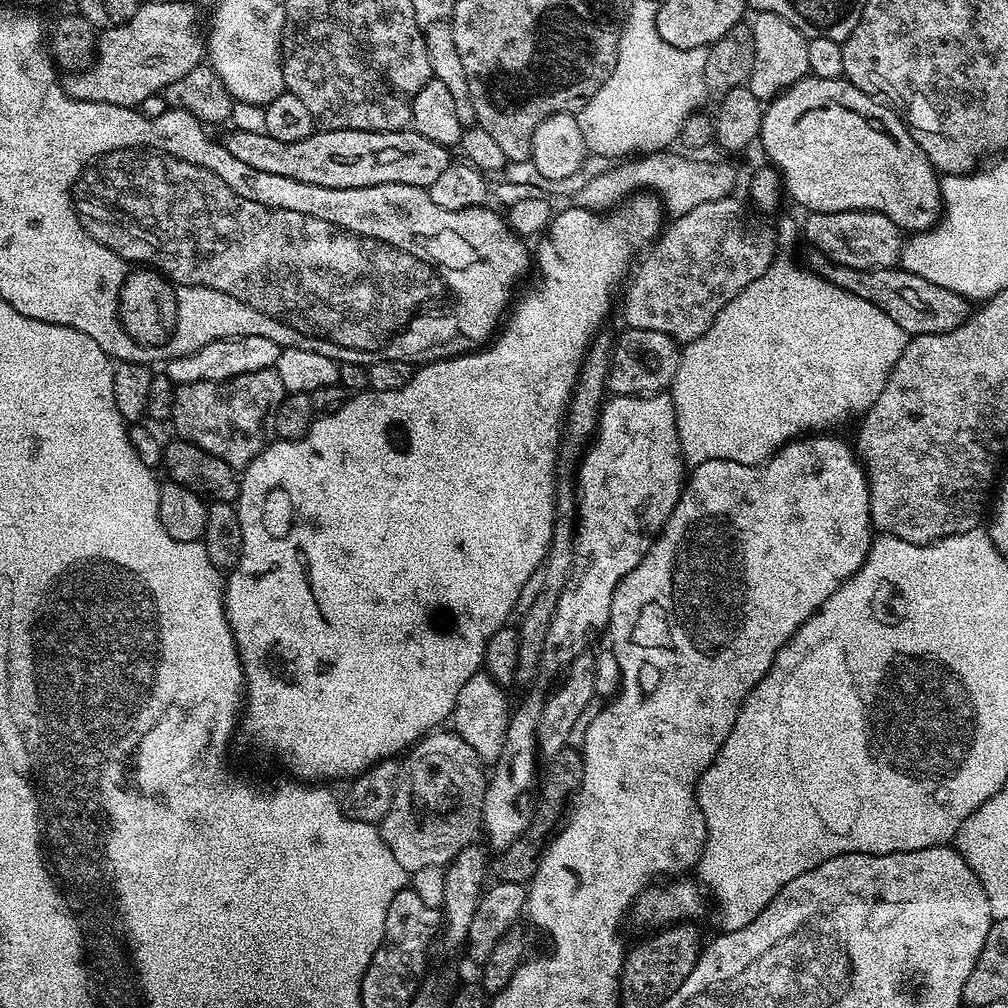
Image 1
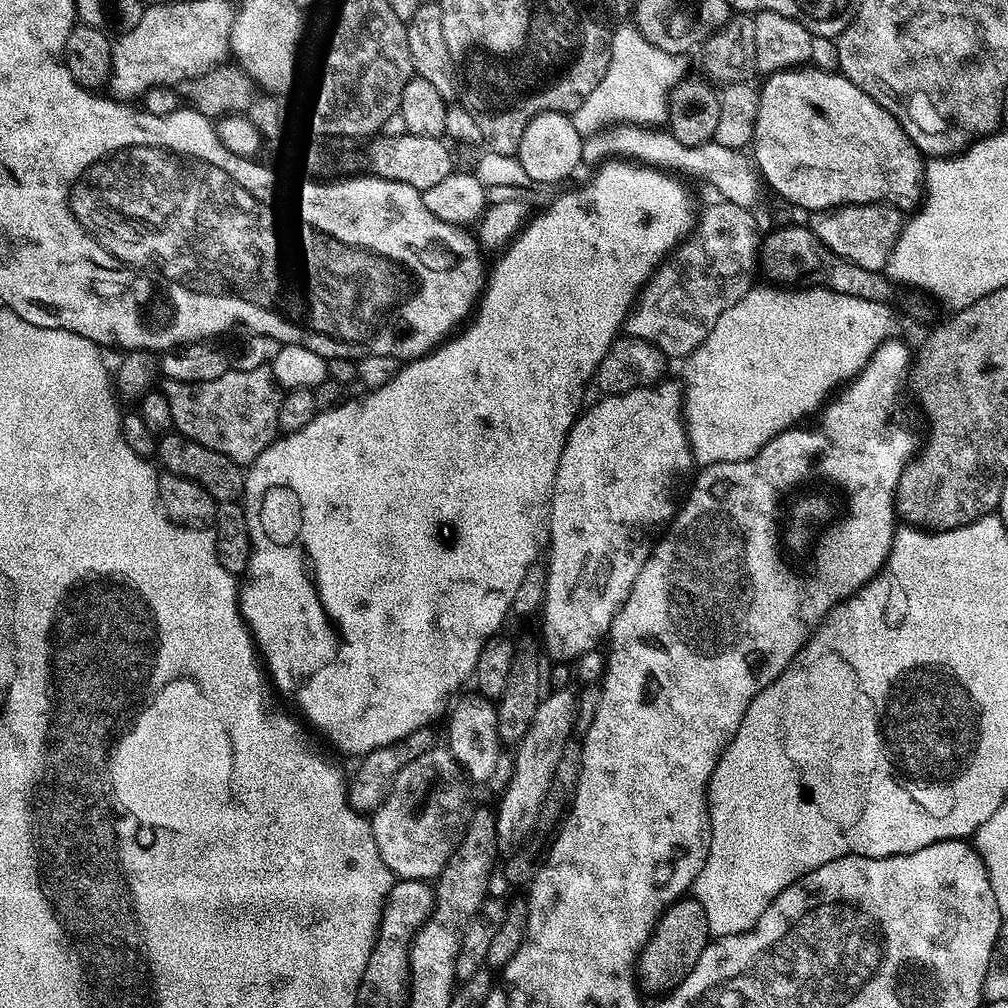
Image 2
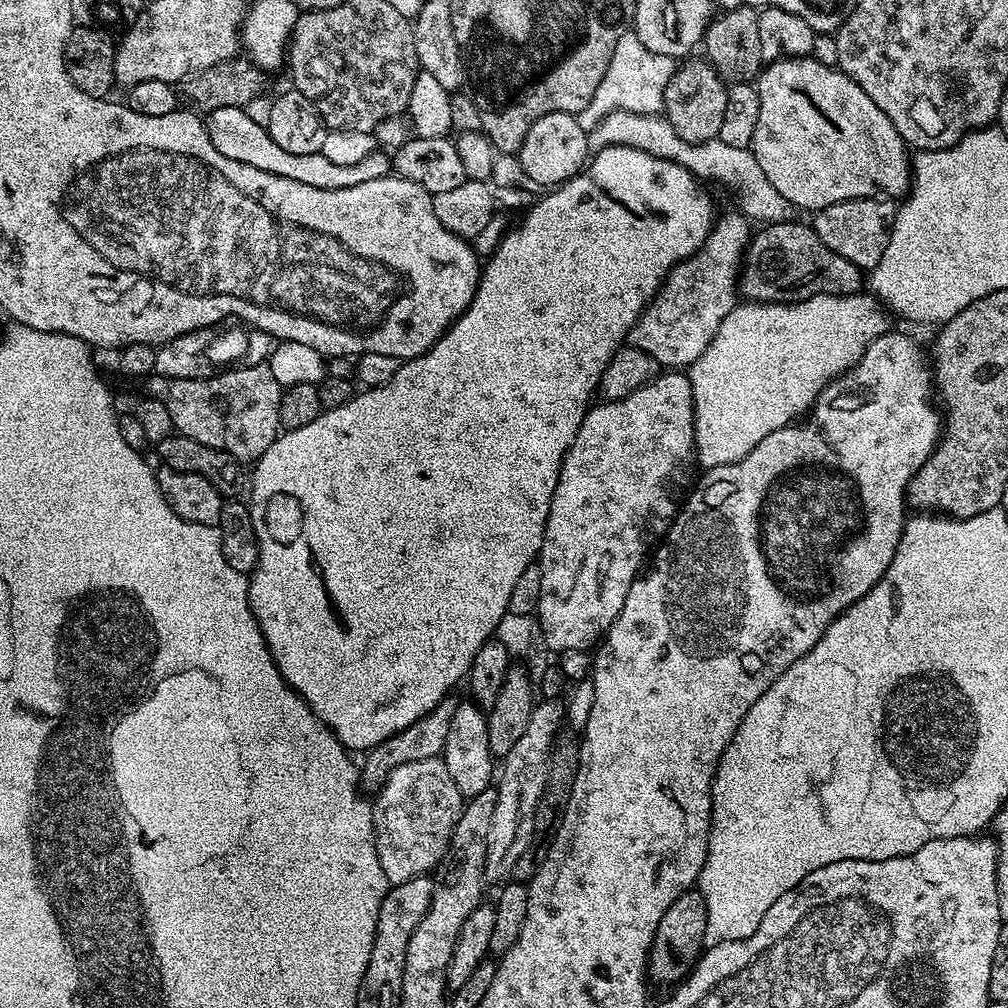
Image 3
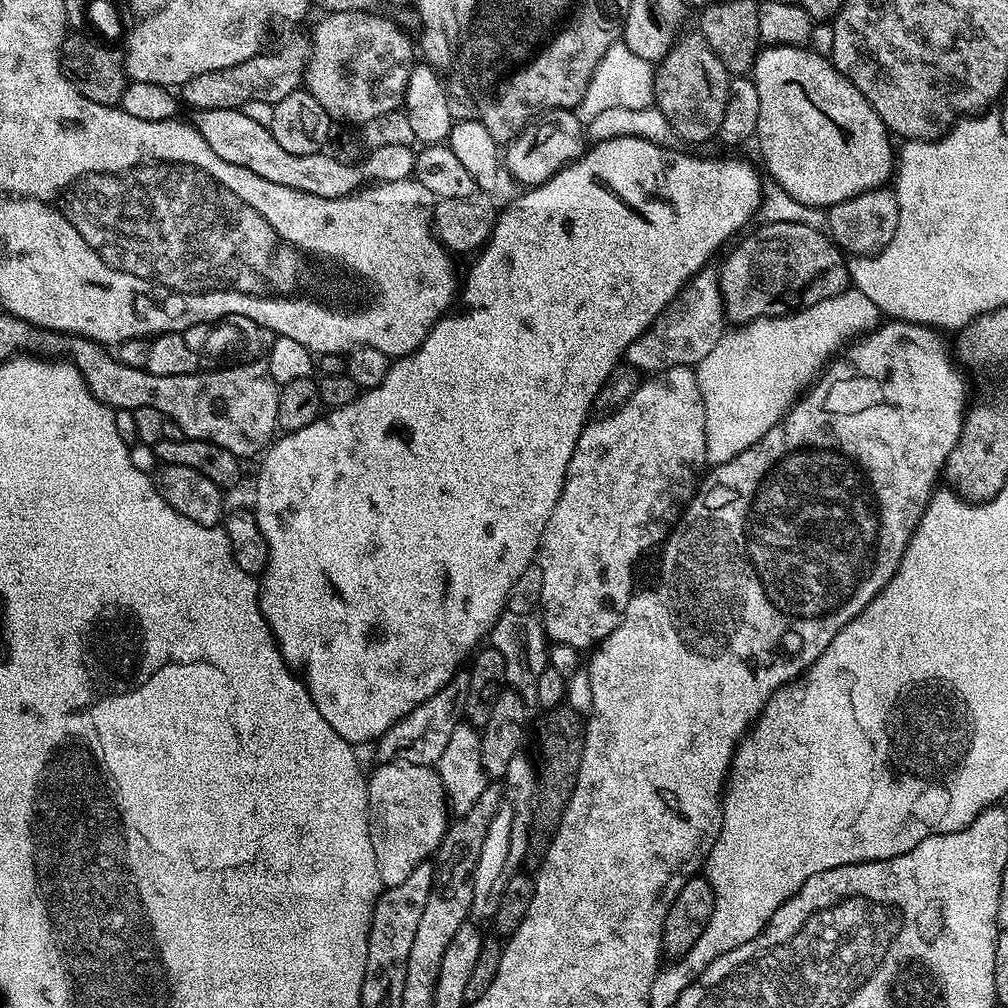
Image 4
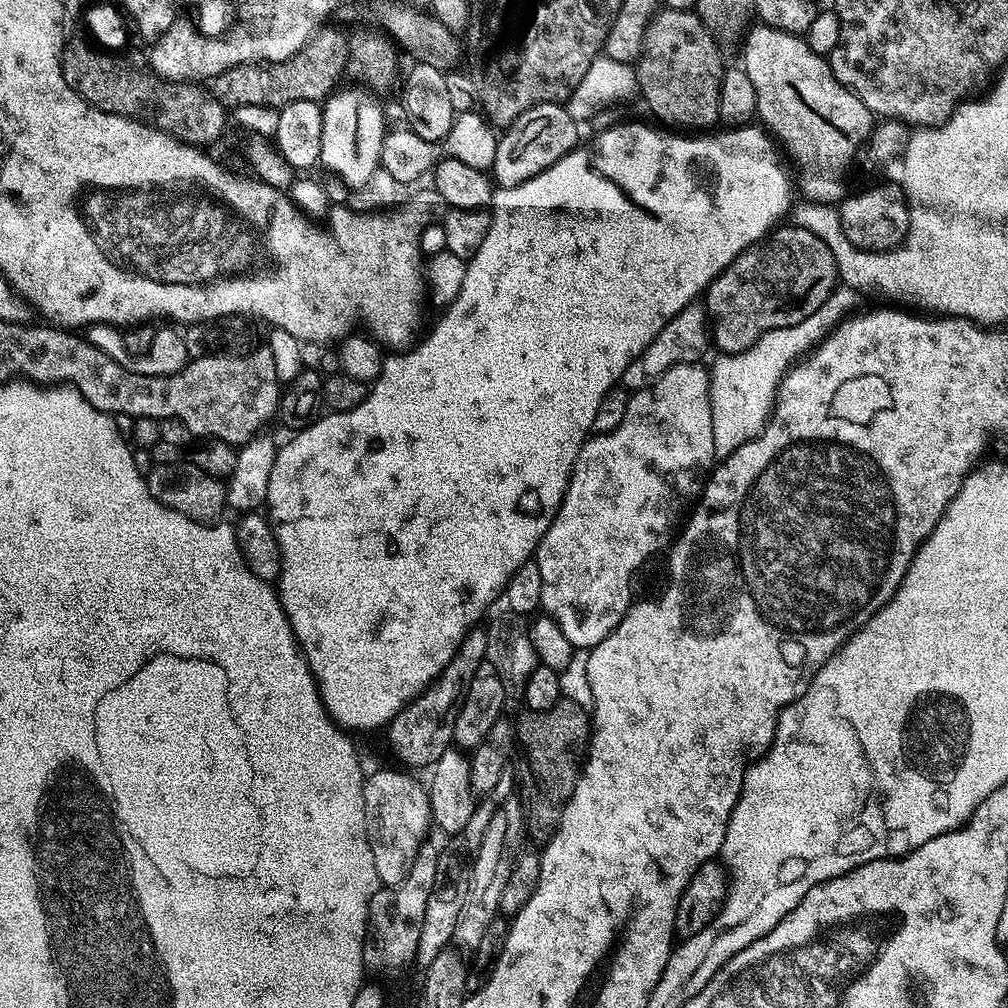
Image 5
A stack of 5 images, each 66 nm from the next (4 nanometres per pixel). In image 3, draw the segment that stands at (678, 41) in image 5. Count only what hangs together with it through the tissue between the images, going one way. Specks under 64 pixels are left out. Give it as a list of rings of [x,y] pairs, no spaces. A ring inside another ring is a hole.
[[[685,59],[677,67],[676,75],[666,86],[662,115],[671,126],[674,126],[674,132],[678,137],[685,139],[686,142],[700,143],[719,137],[729,85],[721,81],[707,59],[692,59]]]

